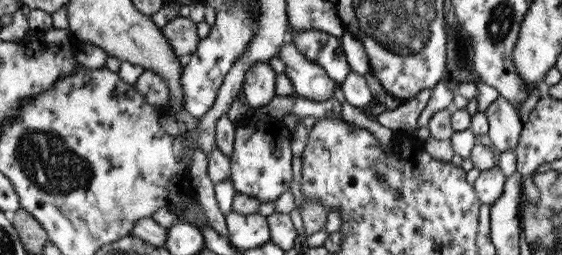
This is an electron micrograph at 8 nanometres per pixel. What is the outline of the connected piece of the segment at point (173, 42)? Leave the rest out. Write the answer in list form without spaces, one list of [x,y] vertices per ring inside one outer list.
[[[177,16],[160,28],[164,39],[177,57],[185,59],[195,51],[199,40],[195,26],[196,23],[190,18]]]

